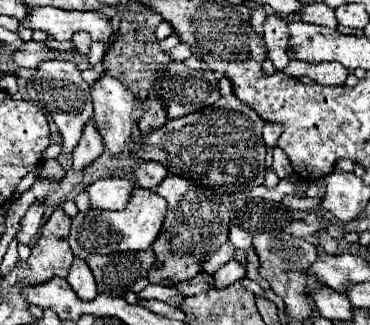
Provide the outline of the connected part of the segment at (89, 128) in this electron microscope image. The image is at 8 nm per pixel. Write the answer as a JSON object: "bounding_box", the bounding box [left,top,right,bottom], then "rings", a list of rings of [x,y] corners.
{"bounding_box":[72,123,104,171],"rings":[[[86,123],[84,131],[82,131],[82,139],[78,141],[78,145],[74,147],[72,151],[72,167],[76,171],[84,171],[90,163],[94,163],[104,151],[104,145],[102,145],[102,139],[96,131],[96,127],[90,123]]]}

